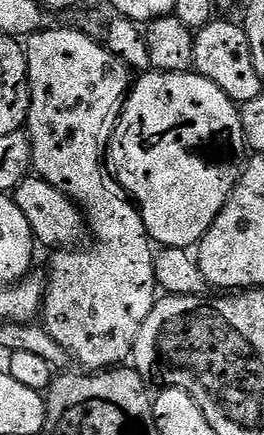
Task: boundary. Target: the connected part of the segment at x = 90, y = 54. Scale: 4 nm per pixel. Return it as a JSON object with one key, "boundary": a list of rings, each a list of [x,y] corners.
{"boundary":[[[45,27],[40,30],[38,33],[33,33],[31,37],[27,38],[26,41],[26,56],[28,59],[28,90],[30,91],[30,111],[28,112],[28,124],[26,126],[26,132],[28,138],[30,139],[30,143],[32,144],[32,169],[34,170],[35,176],[40,177],[46,183],[50,183],[54,187],[58,187],[58,191],[62,191],[68,198],[79,207],[80,212],[83,213],[84,219],[86,222],[86,229],[87,232],[90,234],[92,233],[92,237],[96,240],[96,245],[88,245],[85,249],[80,249],[81,247],[64,247],[61,248],[59,251],[53,252],[56,253],[52,257],[52,262],[48,265],[48,273],[46,272],[46,288],[44,290],[44,296],[42,298],[42,326],[45,332],[47,332],[50,336],[53,337],[54,342],[61,345],[62,348],[65,349],[66,353],[68,354],[69,358],[73,362],[75,360],[78,364],[77,366],[83,367],[85,370],[88,371],[107,371],[113,367],[120,367],[125,364],[132,356],[132,348],[134,347],[134,339],[138,339],[138,331],[142,331],[142,323],[146,323],[146,315],[150,315],[150,311],[153,307],[156,306],[156,302],[158,300],[158,286],[156,284],[156,272],[154,271],[154,263],[156,262],[154,256],[154,242],[151,237],[149,237],[148,232],[146,231],[146,227],[144,226],[144,220],[142,219],[142,215],[140,214],[139,208],[130,200],[127,193],[121,191],[119,188],[114,187],[113,182],[110,180],[108,182],[108,177],[104,174],[104,165],[106,169],[106,158],[109,156],[109,143],[110,139],[112,138],[113,132],[115,131],[116,123],[120,118],[120,112],[124,109],[124,102],[130,92],[130,77],[128,81],[128,73],[130,73],[129,66],[124,63],[124,61],[120,60],[115,54],[111,52],[111,50],[105,47],[103,44],[100,45],[98,42],[95,41],[94,38],[91,37],[88,33],[83,33],[80,29],[52,29],[53,27]]]}

